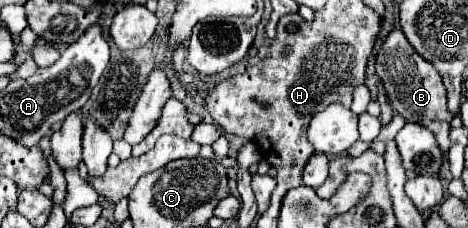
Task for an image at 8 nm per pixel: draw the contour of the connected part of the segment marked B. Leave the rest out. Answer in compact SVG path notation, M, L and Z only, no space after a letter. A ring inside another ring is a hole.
M395 29L389 33L385 39L383 47L377 51L377 61L375 61L377 75L383 81L383 87L389 95L389 101L393 109L403 115L407 121L419 123L423 127L429 127L429 131L435 133L439 147L443 149L443 157L449 149L449 123L451 123L451 113L447 109L447 95L445 87L441 81L441 75L427 63L407 41L401 29Z

